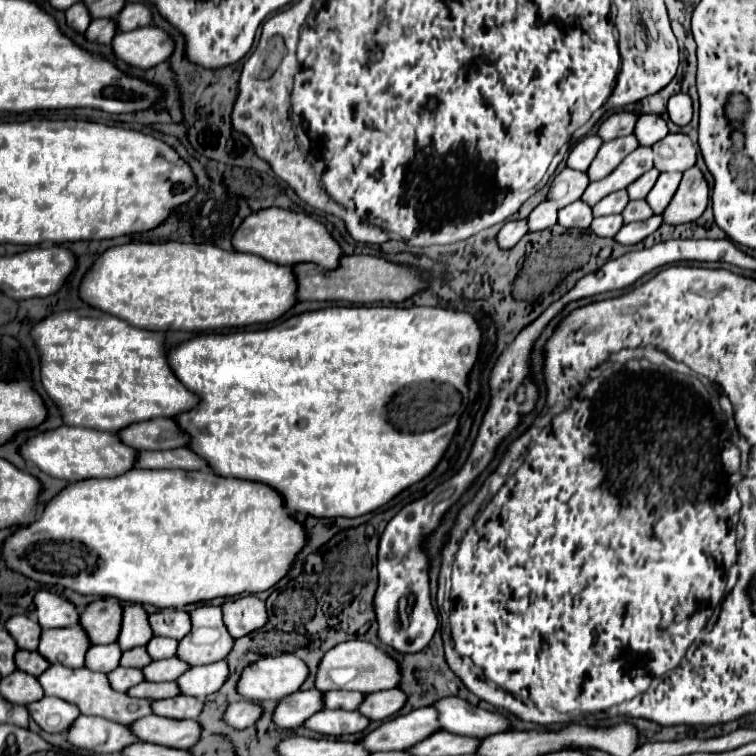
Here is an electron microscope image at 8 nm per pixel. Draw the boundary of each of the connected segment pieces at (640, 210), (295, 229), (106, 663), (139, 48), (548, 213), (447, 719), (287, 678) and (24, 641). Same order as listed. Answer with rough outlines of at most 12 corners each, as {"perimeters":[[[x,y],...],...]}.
{"perimeters":[[[631,200],[621,212],[625,224],[653,216],[645,200]],[[263,208],[233,232],[235,252],[333,270],[339,244],[307,214]],[[117,644],[89,646],[85,668],[111,672],[119,666]],[[147,26],[117,32],[115,60],[147,70],[169,58],[173,40]],[[545,200],[527,216],[529,232],[557,222],[557,208]],[[457,696],[431,706],[441,730],[485,738],[509,730],[507,718]],[[293,654],[243,668],[237,692],[249,702],[297,692],[307,666]],[[27,616],[9,618],[5,630],[17,648],[35,650],[41,626]]]}

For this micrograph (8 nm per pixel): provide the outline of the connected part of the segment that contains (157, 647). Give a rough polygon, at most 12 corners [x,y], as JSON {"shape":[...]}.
{"shape":[[155,636],[147,642],[151,660],[173,658],[177,640]]}

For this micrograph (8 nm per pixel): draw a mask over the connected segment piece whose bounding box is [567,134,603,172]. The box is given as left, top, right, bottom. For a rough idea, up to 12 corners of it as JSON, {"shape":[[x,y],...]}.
{"shape":[[595,134],[577,142],[567,166],[585,172],[603,144]]}

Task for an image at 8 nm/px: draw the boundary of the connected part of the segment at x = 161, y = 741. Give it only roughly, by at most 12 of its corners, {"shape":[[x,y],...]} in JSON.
{"shape":[[151,714],[129,724],[139,742],[187,750],[195,720]]}

